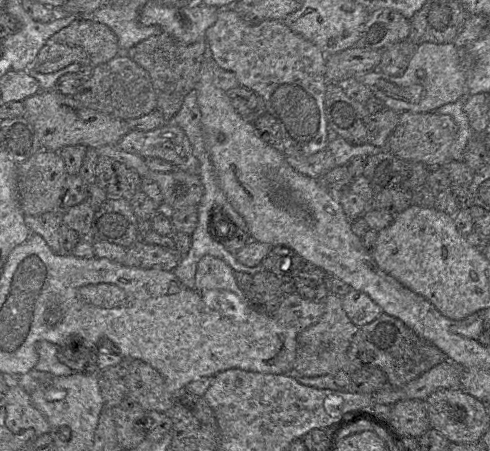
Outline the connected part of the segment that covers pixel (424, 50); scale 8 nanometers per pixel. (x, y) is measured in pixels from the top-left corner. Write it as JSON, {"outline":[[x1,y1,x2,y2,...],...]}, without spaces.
{"outline":[[426,42,418,45,407,69,401,76,390,76,377,69,355,75,352,80,357,80,367,86,374,96,384,102,387,109,397,113,431,113,443,105,466,97,468,94,466,73,460,61,460,49,454,43,435,44]]}

